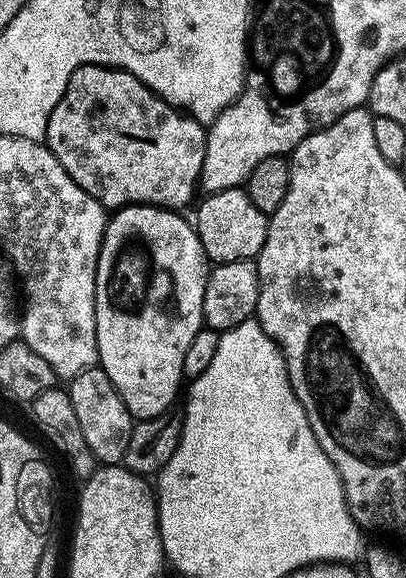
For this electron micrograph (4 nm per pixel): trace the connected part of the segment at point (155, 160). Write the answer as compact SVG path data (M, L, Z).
M80 66L67 80L67 88L55 104L51 116L45 122L44 145L49 147L49 151L63 164L67 176L79 184L95 200L99 200L106 208L120 208L123 206L163 206L167 210L180 211L181 206L185 206L193 198L193 193L198 193L201 181L201 169L203 168L203 156L205 155L205 131L206 127L202 123L190 118L188 114L180 111L169 102L163 101L149 86L143 85L139 79L131 72L118 70L112 66Z

